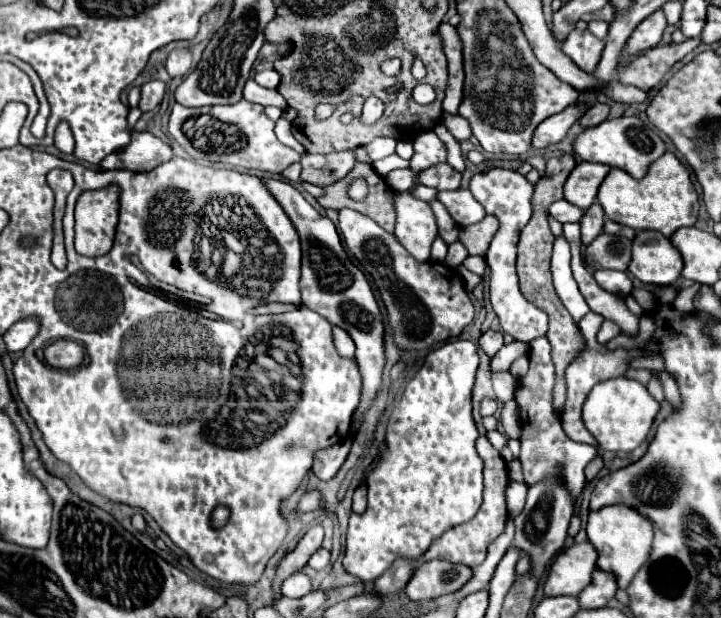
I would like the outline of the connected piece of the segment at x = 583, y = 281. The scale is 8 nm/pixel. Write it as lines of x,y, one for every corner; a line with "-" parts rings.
563,224
563,236
567,238
567,242
571,246
571,270
573,270
573,276
577,280
579,290
581,290
583,298
587,300
589,308
595,314
601,314
605,320
615,322
621,328
623,334
635,336
639,332
639,328
637,328
639,318
629,312
629,308
625,306
625,302
621,298
617,298
615,294
603,290
595,282
593,272
589,270
589,266
583,262
579,224

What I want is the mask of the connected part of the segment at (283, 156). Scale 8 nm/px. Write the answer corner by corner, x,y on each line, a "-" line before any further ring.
241,100
229,106
203,106
203,108
185,108
175,104
169,116
171,136
193,156
220,162
226,167
247,173
250,170
262,174
281,174
289,164
299,162
299,154
281,144
273,132
275,122
269,120
263,112
263,106

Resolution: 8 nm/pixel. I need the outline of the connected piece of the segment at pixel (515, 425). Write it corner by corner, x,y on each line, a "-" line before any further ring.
515,400
507,402
501,410
501,424
507,432
509,438
517,438
519,440
519,434
521,434
521,426
519,426
519,410
515,406

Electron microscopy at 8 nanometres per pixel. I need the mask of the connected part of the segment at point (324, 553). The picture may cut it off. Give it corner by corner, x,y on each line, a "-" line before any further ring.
319,548
311,558
309,558
309,566
313,568
313,570
323,570
327,564
329,564
329,560
331,560
331,554
329,554
329,550
325,550
325,548

